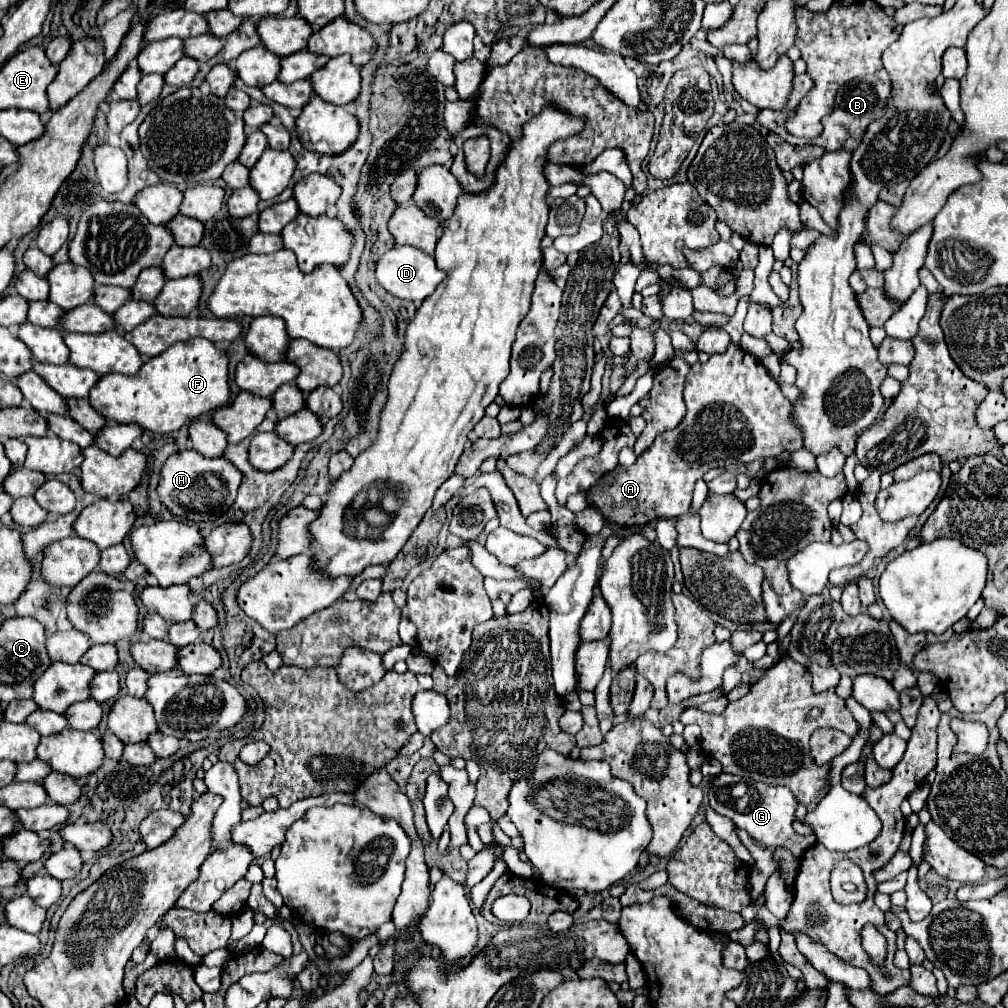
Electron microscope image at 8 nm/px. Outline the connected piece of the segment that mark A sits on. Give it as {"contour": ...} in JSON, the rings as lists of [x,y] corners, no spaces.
{"contour":[[[729,342],[723,354],[711,354],[705,364],[691,366],[685,376],[683,400],[687,414],[673,430],[659,434],[653,444],[641,452],[637,462],[629,468],[617,464],[599,482],[587,490],[587,502],[595,508],[607,524],[619,526],[643,526],[659,518],[677,518],[689,512],[693,500],[693,486],[711,468],[733,468],[737,462],[753,462],[775,458],[781,452],[793,452],[801,448],[799,430],[791,426],[791,402],[783,396],[777,382],[771,380],[763,364],[747,354],[741,346]]]}

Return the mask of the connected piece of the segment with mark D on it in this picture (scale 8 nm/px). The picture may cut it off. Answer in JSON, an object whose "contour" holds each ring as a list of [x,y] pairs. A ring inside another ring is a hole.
{"contour":[[[395,246],[379,258],[377,268],[375,268],[375,278],[395,298],[411,300],[411,302],[423,302],[429,294],[435,292],[435,286],[445,278],[445,272],[435,268],[433,256],[423,254],[421,250],[417,250],[413,246]]]}

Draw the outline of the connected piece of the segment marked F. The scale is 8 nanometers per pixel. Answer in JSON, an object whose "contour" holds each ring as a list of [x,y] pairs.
{"contour":[[[191,338],[169,346],[163,354],[147,360],[135,376],[105,374],[89,392],[89,404],[117,424],[139,424],[149,432],[175,432],[203,412],[229,402],[227,356],[205,338]]]}

